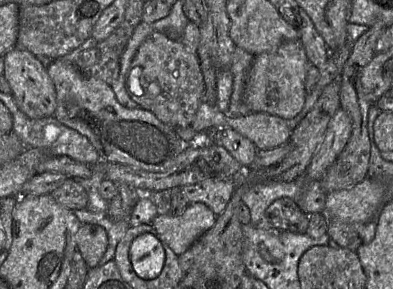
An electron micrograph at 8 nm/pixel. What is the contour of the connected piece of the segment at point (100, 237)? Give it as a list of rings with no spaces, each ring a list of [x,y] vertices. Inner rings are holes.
[[[81,224],[75,241],[89,269],[99,266],[108,245],[106,230],[99,225]]]

